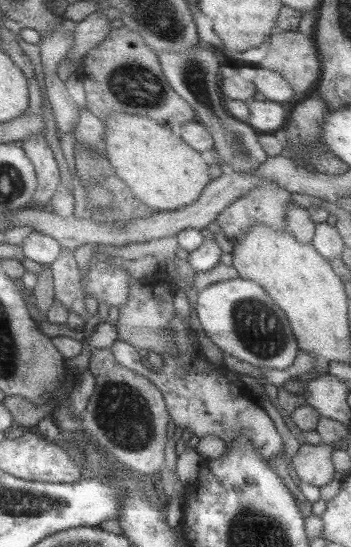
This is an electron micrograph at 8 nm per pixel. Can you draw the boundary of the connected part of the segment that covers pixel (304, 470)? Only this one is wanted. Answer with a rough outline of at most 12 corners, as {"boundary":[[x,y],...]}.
{"boundary":[[299,444],[291,458],[299,481],[325,486],[334,445]]}

